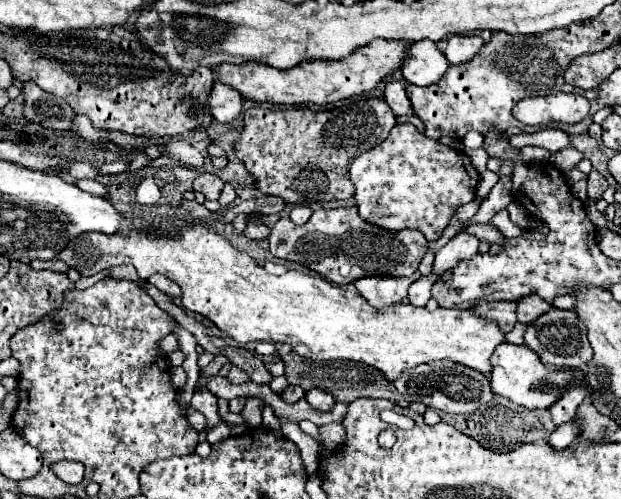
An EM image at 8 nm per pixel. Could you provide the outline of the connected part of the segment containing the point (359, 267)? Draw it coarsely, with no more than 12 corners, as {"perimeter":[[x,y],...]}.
{"perimeter":[[356,206],[280,218],[276,258],[336,284],[412,276],[428,252],[418,230],[380,230]]}

